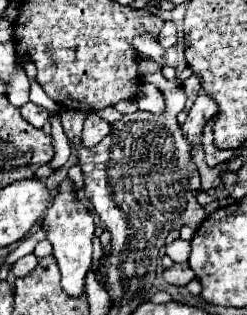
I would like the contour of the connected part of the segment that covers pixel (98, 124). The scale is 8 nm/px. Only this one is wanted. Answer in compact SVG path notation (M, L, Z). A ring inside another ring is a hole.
M90 112L90 114L86 116L84 130L82 130L82 140L84 140L86 146L98 144L108 132L110 132L110 124L108 124L106 120L102 120L98 114Z

